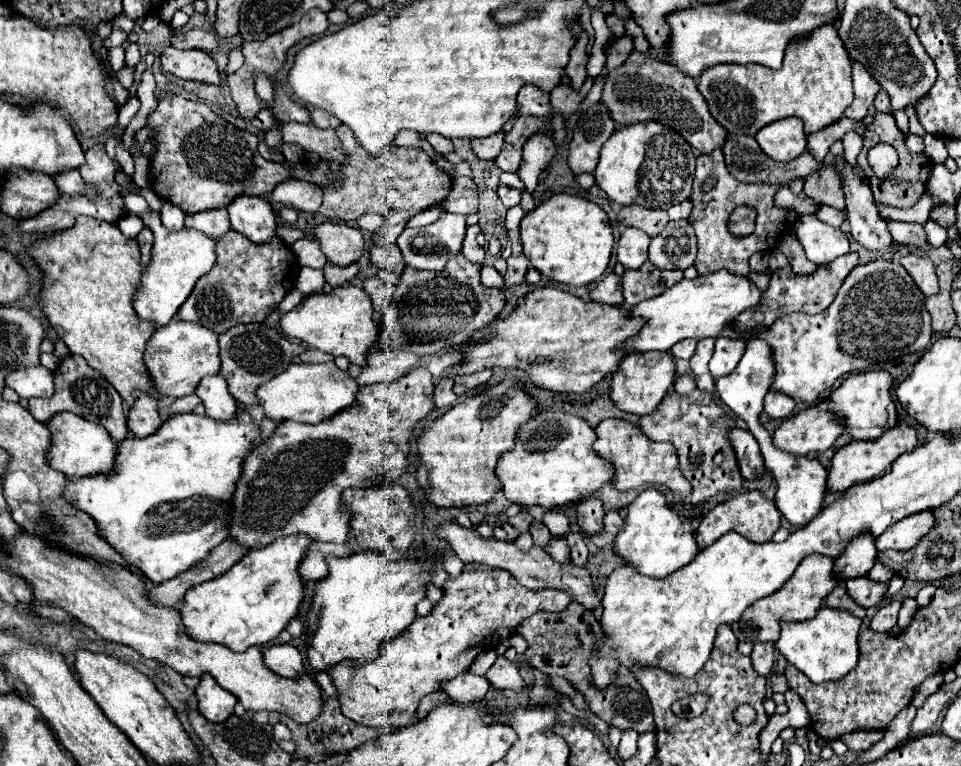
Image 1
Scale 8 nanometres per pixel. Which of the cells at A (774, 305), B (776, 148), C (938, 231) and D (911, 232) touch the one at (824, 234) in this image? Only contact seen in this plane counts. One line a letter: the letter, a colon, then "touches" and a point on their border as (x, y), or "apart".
A: touches (835, 258)
B: apart
C: apart
D: apart

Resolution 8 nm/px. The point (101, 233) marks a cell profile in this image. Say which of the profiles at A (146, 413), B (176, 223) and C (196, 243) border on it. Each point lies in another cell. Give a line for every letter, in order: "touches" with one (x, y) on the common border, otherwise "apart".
A: touches (141, 393)
B: apart
C: touches (133, 301)

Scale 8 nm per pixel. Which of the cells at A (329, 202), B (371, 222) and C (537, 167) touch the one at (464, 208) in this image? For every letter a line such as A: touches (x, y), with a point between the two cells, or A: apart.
A: touches (450, 192)
B: apart
C: apart

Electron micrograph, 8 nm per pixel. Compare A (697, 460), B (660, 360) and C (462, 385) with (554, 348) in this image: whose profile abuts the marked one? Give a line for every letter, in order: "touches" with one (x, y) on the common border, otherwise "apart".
A: apart
B: touches (618, 364)
C: touches (472, 373)

